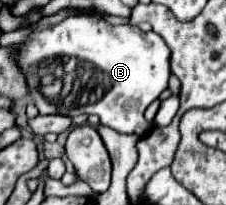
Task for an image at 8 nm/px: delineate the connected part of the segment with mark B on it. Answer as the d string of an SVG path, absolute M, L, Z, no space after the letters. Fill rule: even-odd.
M70 16L62 20L56 26L50 26L42 32L34 32L24 40L24 44L16 52L18 64L26 72L30 92L36 100L36 106L40 108L40 114L64 114L64 116L78 116L82 112L86 114L98 114L100 124L110 126L122 134L138 134L144 136L150 132L152 124L144 118L144 110L168 88L168 80L172 76L170 70L170 48L158 36L156 32L142 32L138 26L110 26L100 20L92 20L88 16ZM48 60L54 60L54 66L70 66L62 72L62 88L54 96L54 104L44 98L40 90L40 66Z

